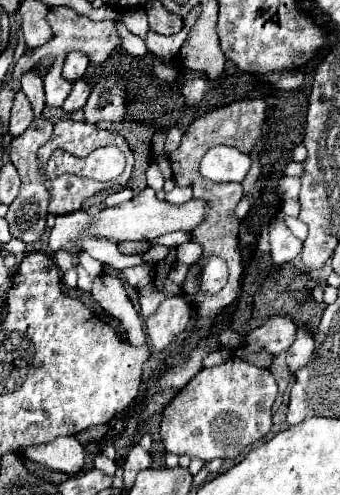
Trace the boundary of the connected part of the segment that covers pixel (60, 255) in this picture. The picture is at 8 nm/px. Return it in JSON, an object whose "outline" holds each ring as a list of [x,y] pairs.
{"outline":[[[60,249],[54,253],[54,261],[56,265],[62,269],[62,271],[68,271],[72,267],[76,267],[80,263],[80,253],[78,251],[66,251],[66,249]]]}

